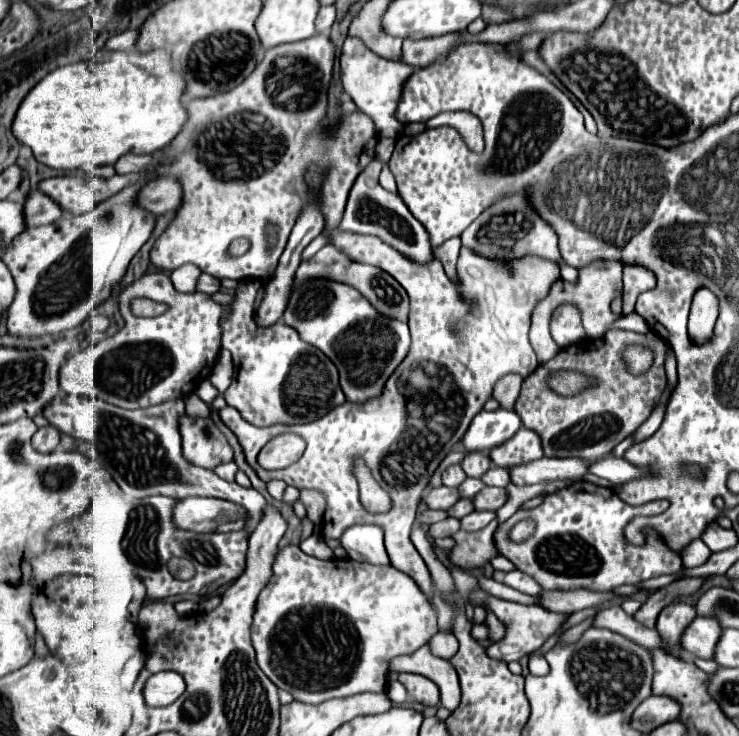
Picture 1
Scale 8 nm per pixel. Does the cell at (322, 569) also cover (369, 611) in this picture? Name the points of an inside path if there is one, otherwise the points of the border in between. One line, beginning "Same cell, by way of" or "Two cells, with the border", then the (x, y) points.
Same cell, by way of (346, 577), (362, 606)

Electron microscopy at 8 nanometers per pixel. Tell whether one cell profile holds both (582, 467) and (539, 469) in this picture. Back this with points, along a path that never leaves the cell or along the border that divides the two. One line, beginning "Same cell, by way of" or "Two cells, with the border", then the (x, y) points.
Same cell, by way of (560, 465)

